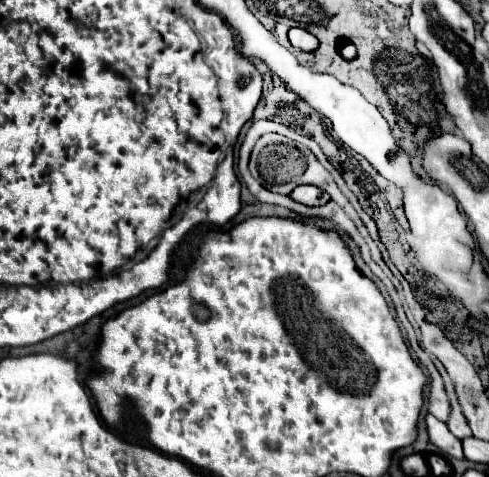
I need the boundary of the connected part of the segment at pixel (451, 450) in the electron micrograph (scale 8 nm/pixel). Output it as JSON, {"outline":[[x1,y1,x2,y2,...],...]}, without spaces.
{"outline":[[427,414,425,422,427,422,427,430,429,430,429,440,431,440,441,452,445,452,445,454,449,454,449,456,453,456,453,458,459,458,459,460,465,458,465,456,463,456,463,448,461,448,461,440,455,438,455,436,449,432,447,424,439,422,439,420,437,420,435,416,431,416,431,414]]}

